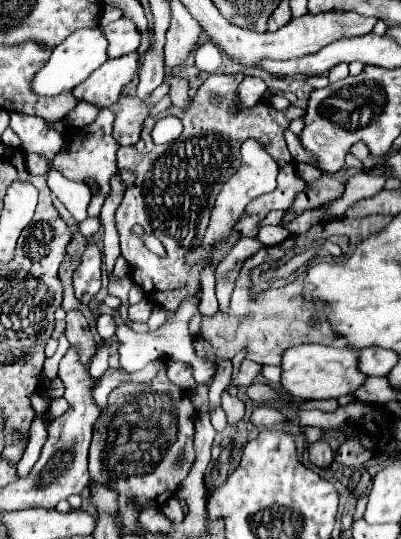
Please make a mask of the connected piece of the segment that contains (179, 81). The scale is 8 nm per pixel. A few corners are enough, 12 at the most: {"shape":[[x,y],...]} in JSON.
{"shape":[[176,75],[164,77],[170,85],[172,103],[178,107],[188,101],[188,81]]}

